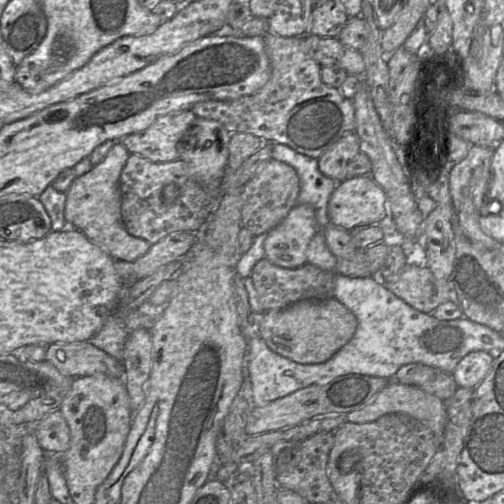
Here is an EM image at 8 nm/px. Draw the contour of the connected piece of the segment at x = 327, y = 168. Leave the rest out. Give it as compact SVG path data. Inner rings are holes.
M346 133L318 158L318 168L326 177L341 182L347 178L348 164L359 152L359 139L356 133Z

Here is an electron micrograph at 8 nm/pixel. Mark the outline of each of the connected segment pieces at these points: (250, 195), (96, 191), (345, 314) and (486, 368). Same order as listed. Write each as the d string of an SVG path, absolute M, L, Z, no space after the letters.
M273 158L268 160L242 188L242 227L254 237L270 232L297 204L299 192L299 177L294 168Z
M116 142L105 158L86 174L76 177L66 193L64 217L69 227L79 230L114 260L133 263L152 246L146 240L131 236L125 229L119 188L121 171L130 152Z
M336 298L303 300L281 310L258 316L259 336L275 353L300 364L319 364L329 360L353 337L356 316Z
M486 351L467 354L453 372L457 386L474 389L489 373L493 360L494 357Z

